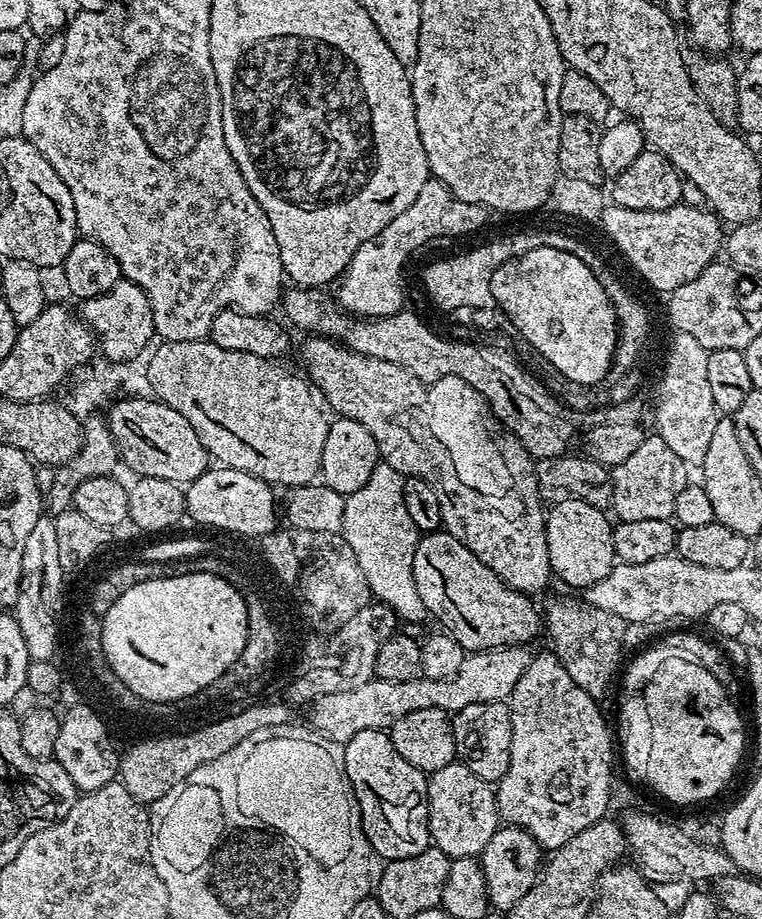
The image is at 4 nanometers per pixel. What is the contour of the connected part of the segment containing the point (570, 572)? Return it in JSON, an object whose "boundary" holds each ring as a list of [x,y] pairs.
{"boundary":[[[558,502],[547,509],[544,529],[546,530],[546,546],[548,547],[548,557],[552,567],[552,576],[560,579],[562,583],[569,584],[572,588],[587,590],[593,584],[602,582],[606,574],[614,566],[616,555],[612,545],[613,521],[608,521],[604,517],[605,513],[594,506],[586,506],[586,502]]]}

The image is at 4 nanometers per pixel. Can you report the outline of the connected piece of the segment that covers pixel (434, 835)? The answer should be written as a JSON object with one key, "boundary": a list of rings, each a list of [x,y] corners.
{"boundary":[[[459,762],[442,766],[442,770],[431,773],[428,781],[428,835],[431,843],[448,855],[479,857],[486,842],[495,834],[498,827],[496,793],[493,785],[482,782]]]}

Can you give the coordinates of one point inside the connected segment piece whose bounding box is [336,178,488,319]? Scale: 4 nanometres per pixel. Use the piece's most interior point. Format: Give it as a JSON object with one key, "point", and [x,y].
{"point":[369,289]}

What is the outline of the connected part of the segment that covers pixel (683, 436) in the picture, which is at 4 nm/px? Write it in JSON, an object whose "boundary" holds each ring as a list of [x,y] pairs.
{"boundary":[[[676,332],[664,362],[662,378],[658,386],[658,406],[656,408],[655,431],[689,466],[703,465],[714,426],[720,419],[711,397],[710,382],[707,377],[708,350],[690,334]]]}

